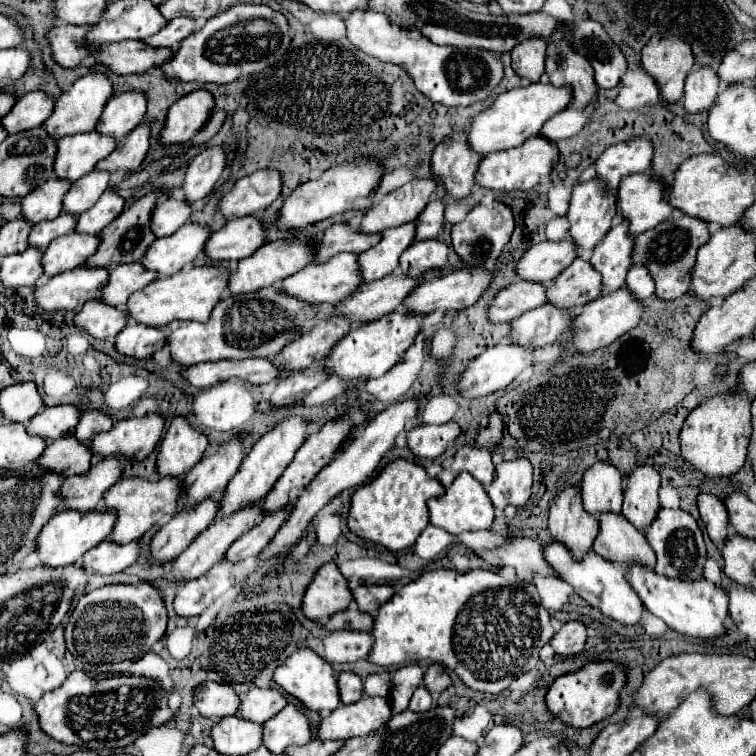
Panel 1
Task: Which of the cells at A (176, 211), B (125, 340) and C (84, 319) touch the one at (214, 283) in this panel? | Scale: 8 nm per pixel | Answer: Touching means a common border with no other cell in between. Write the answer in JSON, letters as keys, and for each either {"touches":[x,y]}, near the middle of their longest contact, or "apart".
{"A":"apart","B":{"touches":[147,324]},"C":{"touches":[127,313]}}

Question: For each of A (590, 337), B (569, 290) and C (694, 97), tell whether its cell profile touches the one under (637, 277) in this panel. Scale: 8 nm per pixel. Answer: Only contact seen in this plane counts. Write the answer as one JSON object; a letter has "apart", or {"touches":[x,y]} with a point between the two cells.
{"A":{"touches":[632,294]},"B":"apart","C":"apart"}

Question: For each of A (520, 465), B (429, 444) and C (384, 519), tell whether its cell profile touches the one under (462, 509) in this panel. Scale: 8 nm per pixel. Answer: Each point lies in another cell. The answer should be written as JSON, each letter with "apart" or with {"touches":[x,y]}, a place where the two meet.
{"A":{"touches":[489,498]},"B":"apart","C":{"touches":[427,505]}}

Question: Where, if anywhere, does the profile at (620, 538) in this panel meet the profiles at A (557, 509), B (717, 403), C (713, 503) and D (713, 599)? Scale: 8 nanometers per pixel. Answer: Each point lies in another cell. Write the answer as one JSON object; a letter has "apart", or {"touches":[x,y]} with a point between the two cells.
{"A":{"touches":[598,531]},"B":"apart","C":"apart","D":{"touches":[640,562]}}

